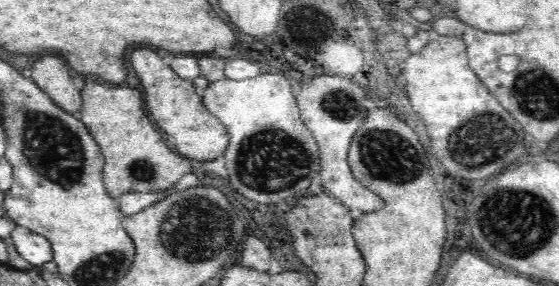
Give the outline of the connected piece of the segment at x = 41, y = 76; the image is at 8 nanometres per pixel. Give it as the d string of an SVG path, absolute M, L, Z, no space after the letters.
M44 56L34 64L30 78L54 105L72 115L79 115L83 107L81 91L74 86L68 68L60 58Z

